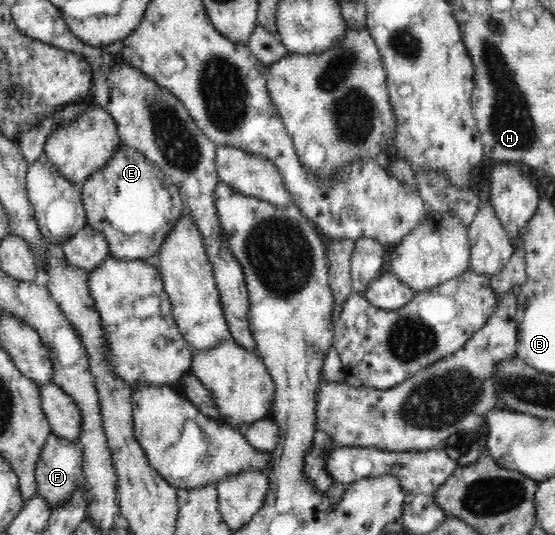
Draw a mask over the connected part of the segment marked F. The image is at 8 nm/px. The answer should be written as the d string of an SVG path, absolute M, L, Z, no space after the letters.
M50 434L38 461L36 463L35 478L37 483L37 495L43 497L51 509L56 509L60 503L72 497L78 485L82 483L83 449L78 441L58 437Z

